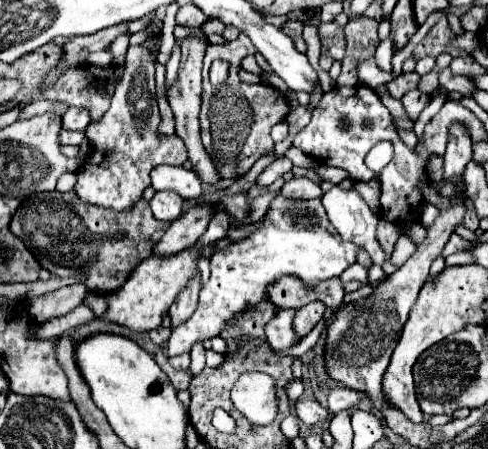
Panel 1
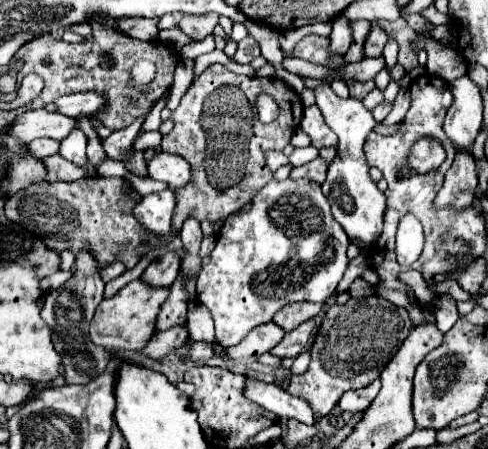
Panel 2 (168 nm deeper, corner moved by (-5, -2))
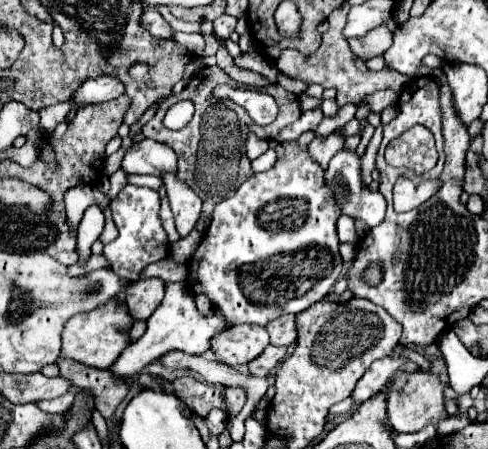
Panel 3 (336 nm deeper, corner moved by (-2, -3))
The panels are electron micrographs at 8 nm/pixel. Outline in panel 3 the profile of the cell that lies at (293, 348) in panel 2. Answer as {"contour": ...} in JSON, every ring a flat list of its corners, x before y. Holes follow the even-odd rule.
{"contour":[[267,346,263,350,263,354,259,354,255,360,251,360,249,366,249,374,251,376,269,376,269,372,277,366,277,362,281,362,281,358,287,354,287,348,277,348,277,346]]}

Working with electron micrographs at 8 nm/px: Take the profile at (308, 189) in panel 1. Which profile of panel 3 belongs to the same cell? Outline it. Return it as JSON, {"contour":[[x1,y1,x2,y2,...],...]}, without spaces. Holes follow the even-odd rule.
{"contour":[[331,132,327,138,315,138,311,144,309,144,309,152,311,156,323,166,327,168,329,160,343,148,345,144,345,136,341,132]]}

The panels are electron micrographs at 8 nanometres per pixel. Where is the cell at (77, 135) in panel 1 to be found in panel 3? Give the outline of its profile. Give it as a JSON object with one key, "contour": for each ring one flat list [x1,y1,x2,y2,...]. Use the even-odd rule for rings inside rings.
{"contour":[[73,98,65,100,65,102,59,102,59,104,53,104,53,106,47,106,47,108,41,108,39,110,39,116,41,116,41,122,39,122,39,130,41,132,49,132,49,130,55,130,55,126,65,120,67,112,71,110,71,102]]}

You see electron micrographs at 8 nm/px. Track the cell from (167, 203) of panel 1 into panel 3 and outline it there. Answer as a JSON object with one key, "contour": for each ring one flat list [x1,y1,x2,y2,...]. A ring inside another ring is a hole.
{"contour":[[127,184,117,198,109,204,113,222,119,230,119,236,105,244,103,248,103,256,111,262,111,268,115,274,121,274,123,278,129,278,129,282,137,282,141,278,141,272,145,270,145,266,163,260,169,254,169,242,167,242,167,234,161,226,161,218,159,218,159,206,161,206,161,198,157,192,143,188,143,186,133,186]]}

